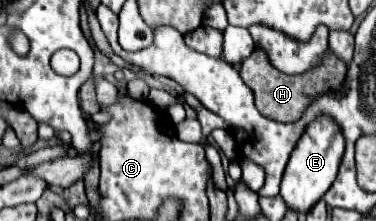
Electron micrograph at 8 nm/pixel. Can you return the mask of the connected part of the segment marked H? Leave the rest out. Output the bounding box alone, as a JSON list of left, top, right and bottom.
[238,48,346,122]

